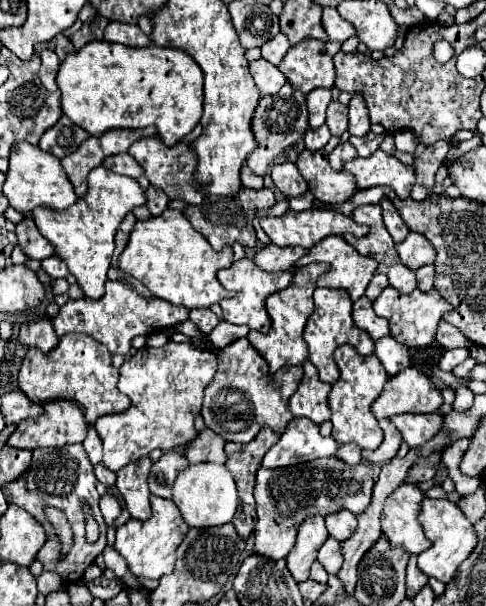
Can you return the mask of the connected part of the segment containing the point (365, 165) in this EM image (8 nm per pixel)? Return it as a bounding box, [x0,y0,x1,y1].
[343,150,415,200]

